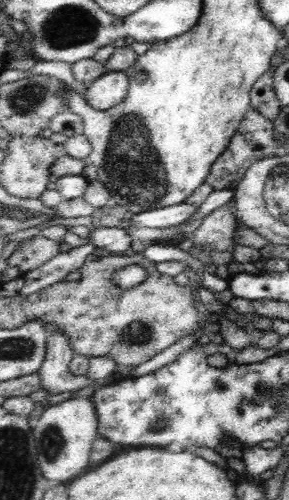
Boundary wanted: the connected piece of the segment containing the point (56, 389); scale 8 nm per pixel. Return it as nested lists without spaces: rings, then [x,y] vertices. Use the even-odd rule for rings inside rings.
[[[48,330],[47,337],[45,360],[37,371],[41,388],[46,393],[58,395],[65,391],[75,392],[96,382],[88,380],[86,376],[74,375],[69,370],[69,363],[75,353],[63,333]]]

